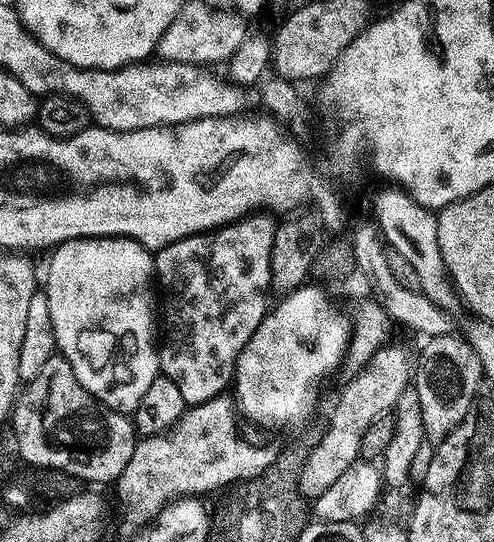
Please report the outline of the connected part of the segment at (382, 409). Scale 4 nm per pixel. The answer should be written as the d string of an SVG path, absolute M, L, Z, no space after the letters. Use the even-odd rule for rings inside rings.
M387 343L367 359L366 364L357 370L358 373L342 389L334 410L330 413L330 422L325 422L322 438L302 464L298 473L298 482L302 496L313 499L324 495L328 487L338 476L344 475L352 463L360 457L360 439L364 439L364 431L372 424L372 419L387 416L394 405L404 395L404 391L412 385L412 353L402 345Z

